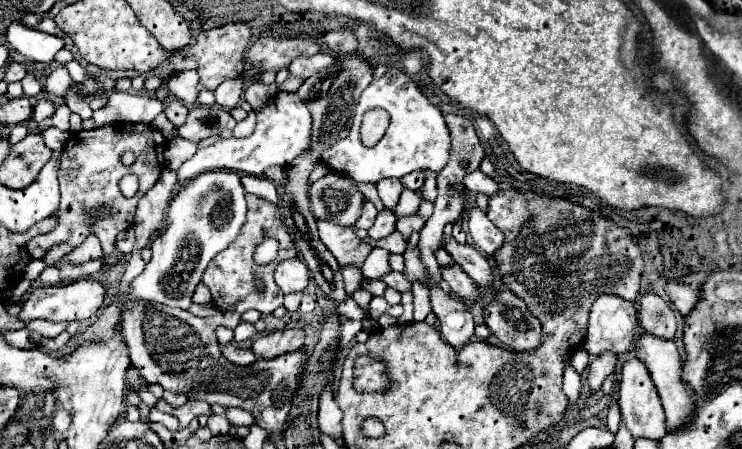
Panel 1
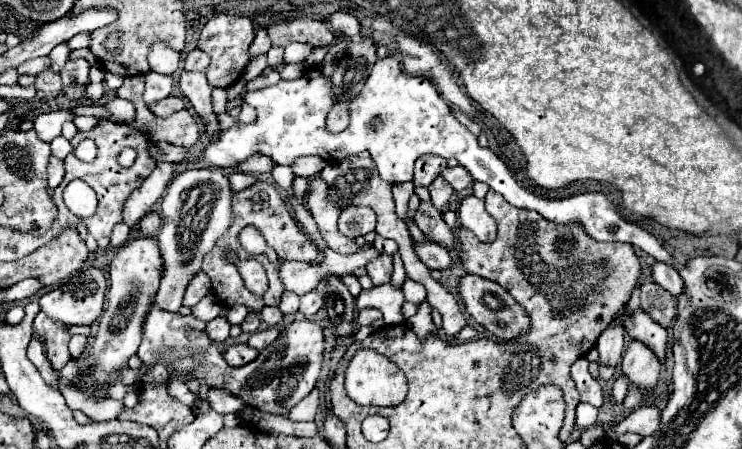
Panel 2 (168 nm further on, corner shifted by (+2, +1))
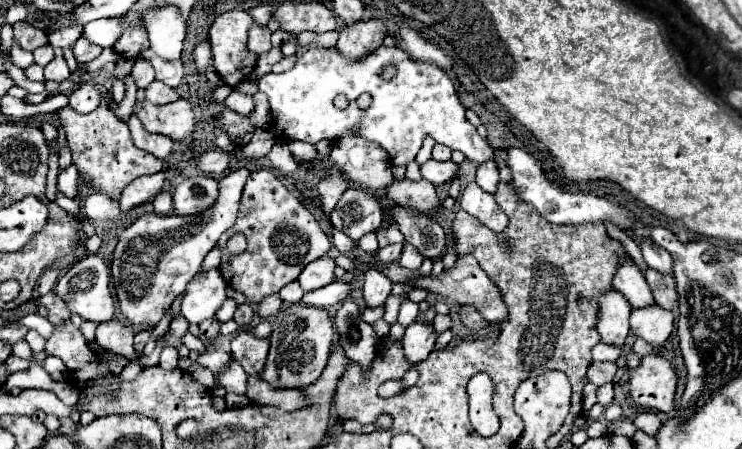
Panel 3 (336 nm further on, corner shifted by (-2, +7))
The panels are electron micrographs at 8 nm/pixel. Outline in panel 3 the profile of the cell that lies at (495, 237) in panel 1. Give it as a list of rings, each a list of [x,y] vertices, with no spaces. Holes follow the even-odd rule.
[[[470,182],[462,190],[460,206],[462,206],[462,210],[476,216],[484,226],[488,226],[494,232],[502,232],[506,228],[506,224],[508,224],[508,216],[496,204],[494,196],[484,192],[476,182]]]

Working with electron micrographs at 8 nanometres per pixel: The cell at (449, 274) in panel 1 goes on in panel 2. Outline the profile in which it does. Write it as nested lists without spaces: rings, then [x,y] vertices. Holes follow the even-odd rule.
[[[434,242],[426,244],[416,244],[416,252],[420,260],[430,268],[430,270],[450,270],[452,268],[452,258],[446,248],[440,248]]]

